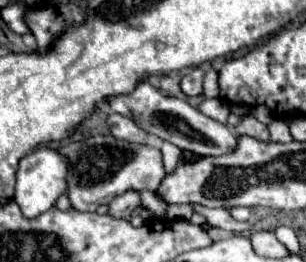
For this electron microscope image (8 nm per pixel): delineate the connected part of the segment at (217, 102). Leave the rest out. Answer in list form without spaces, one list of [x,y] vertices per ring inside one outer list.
[[[220,98],[204,99],[198,109],[200,109],[204,115],[208,115],[208,117],[212,117],[214,121],[220,121],[220,123],[224,123],[231,112],[228,104]]]

